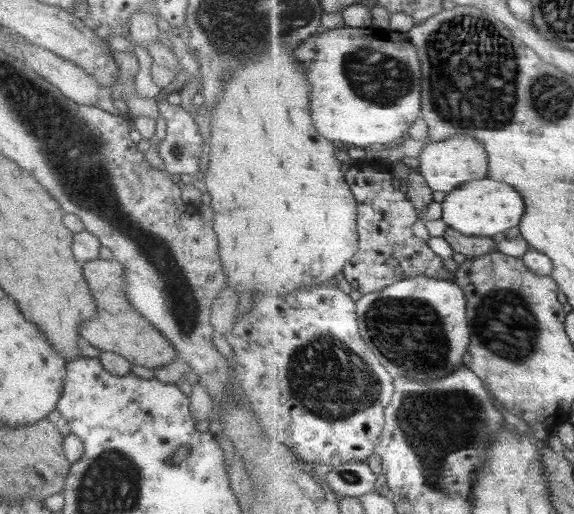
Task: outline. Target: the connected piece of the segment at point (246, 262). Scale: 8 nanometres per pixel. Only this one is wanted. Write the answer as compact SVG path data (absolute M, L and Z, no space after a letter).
M273 48L271 52L265 52L265 56L257 58L257 62L250 60L248 64L242 64L237 70L232 72L229 80L222 86L221 94L218 96L212 110L209 110L210 139L208 158L209 164L204 173L204 180L201 181L201 189L205 189L210 194L210 206L212 207L213 230L215 236L221 238L217 240L219 244L219 256L221 258L222 269L224 270L226 286L243 286L243 288L231 288L241 300L253 296L255 292L270 294L271 296L287 296L304 286L314 284L324 284L334 281L339 272L344 272L345 266L357 254L360 247L360 236L358 233L358 202L353 194L352 188L346 180L346 173L341 170L341 162L337 160L335 151L337 148L332 140L321 138L320 132L315 128L312 119L312 111L309 110L309 84L307 84L307 71L296 60L293 51L280 48Z

